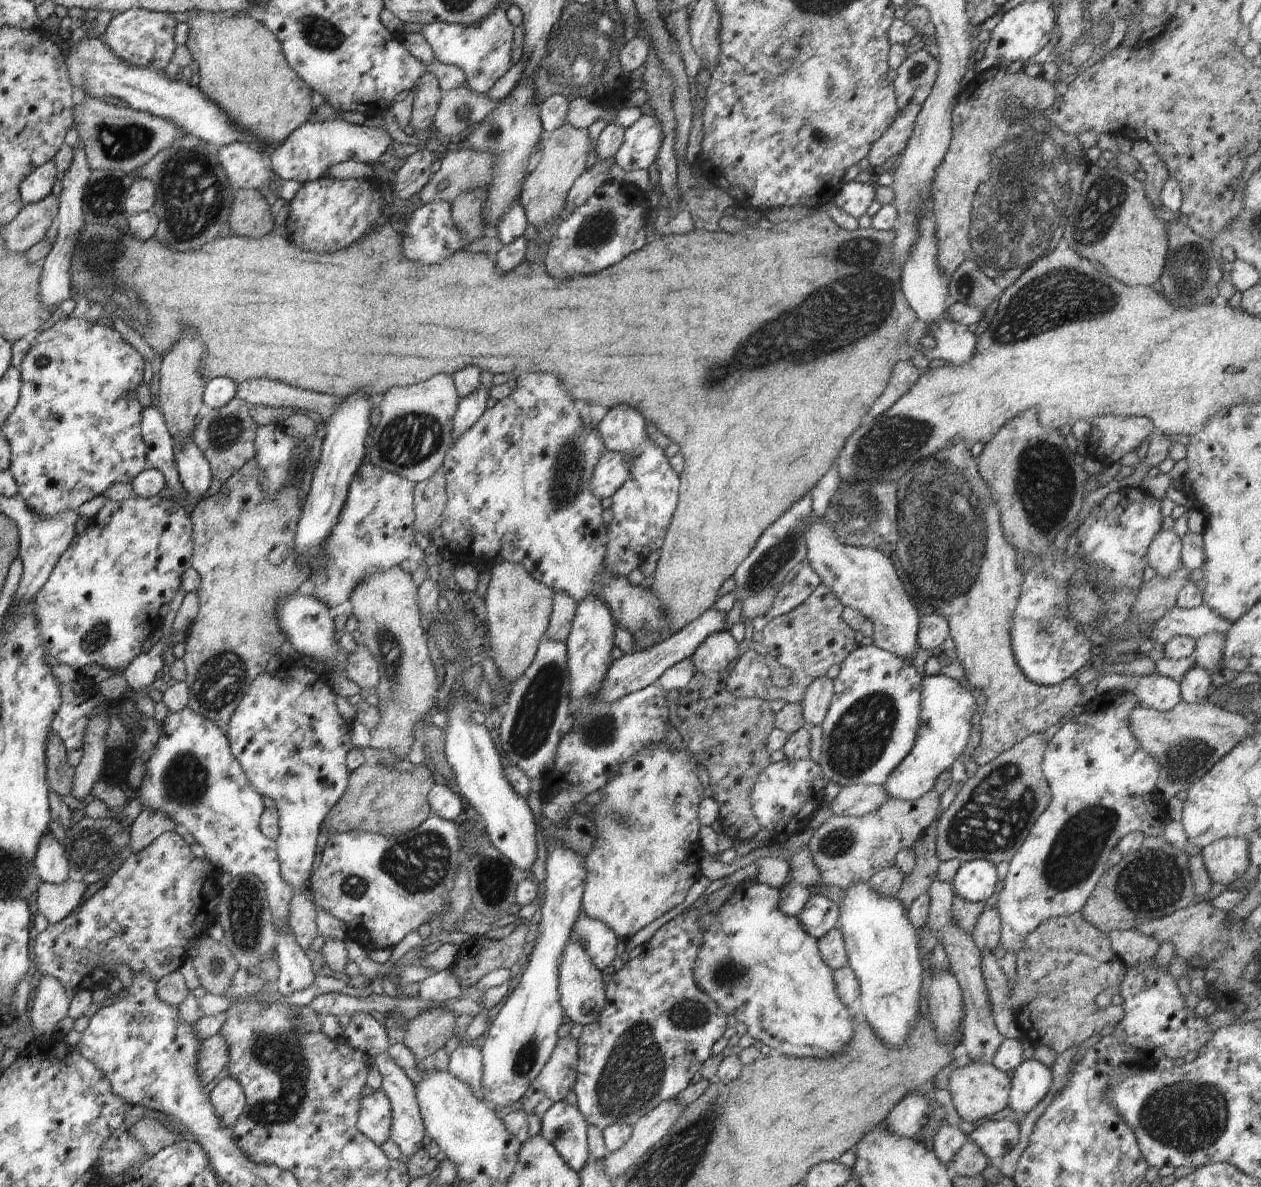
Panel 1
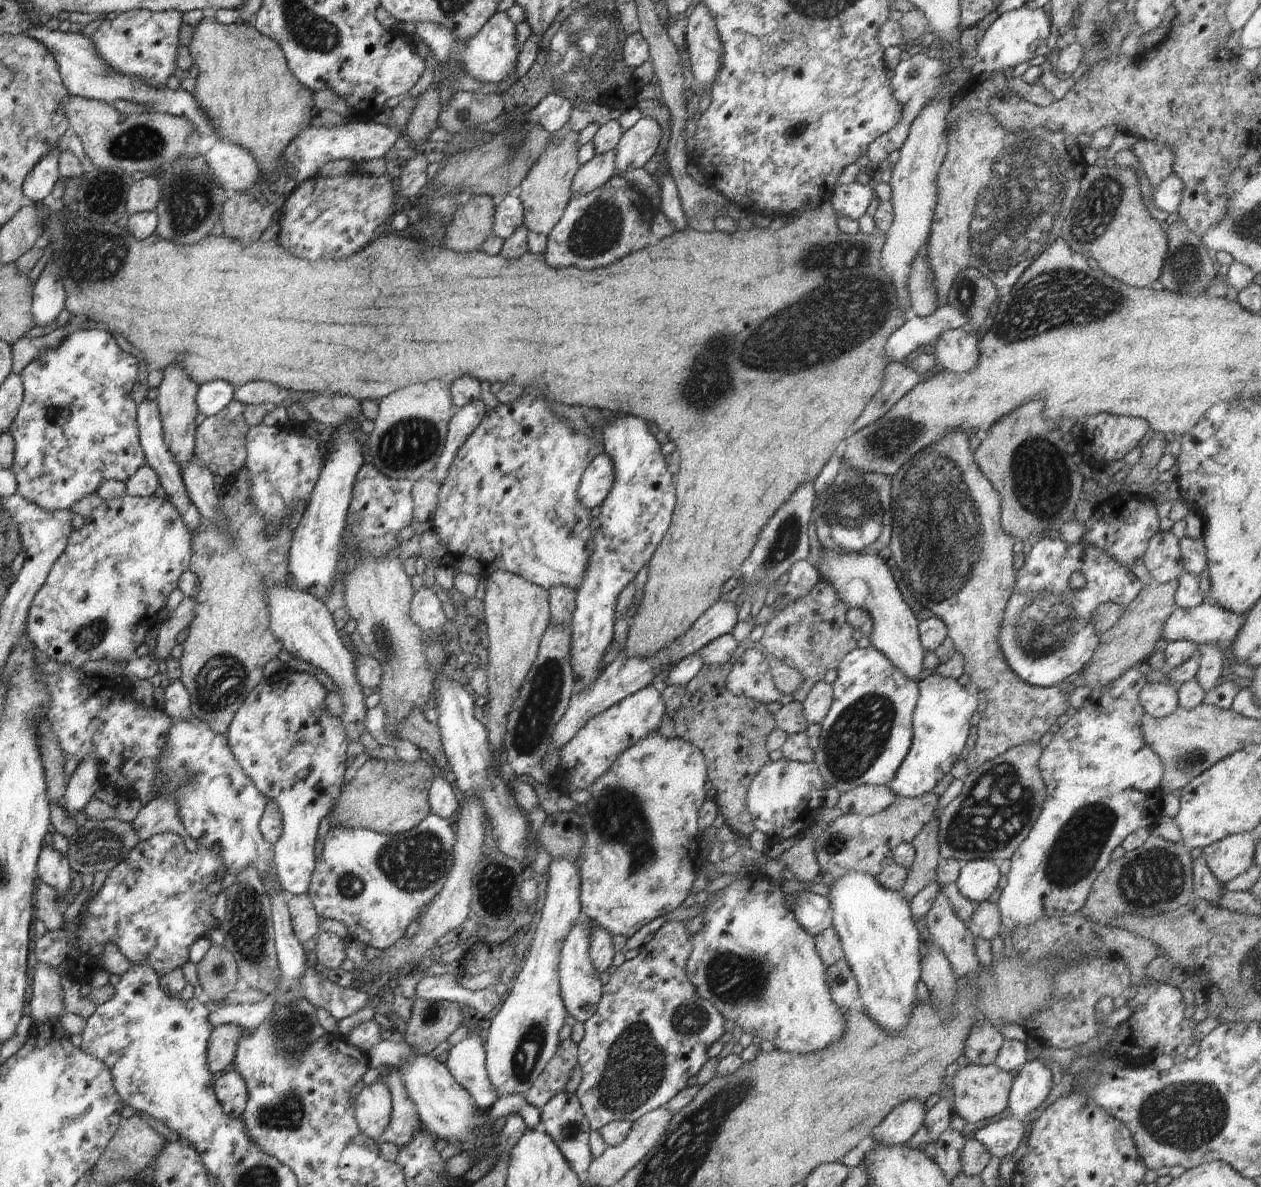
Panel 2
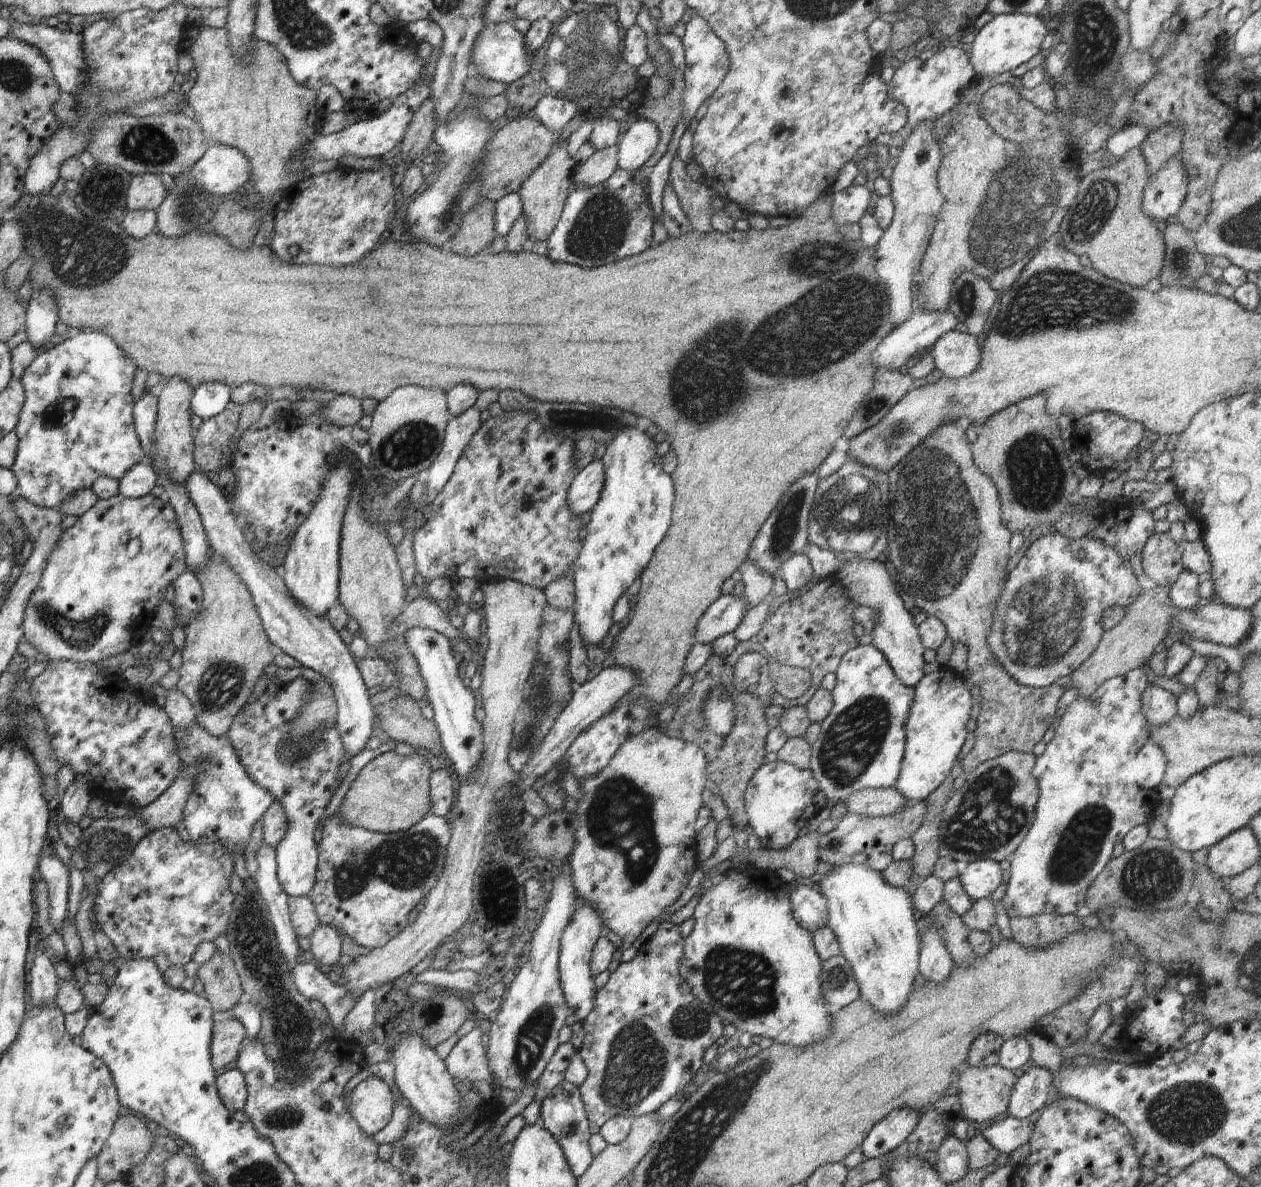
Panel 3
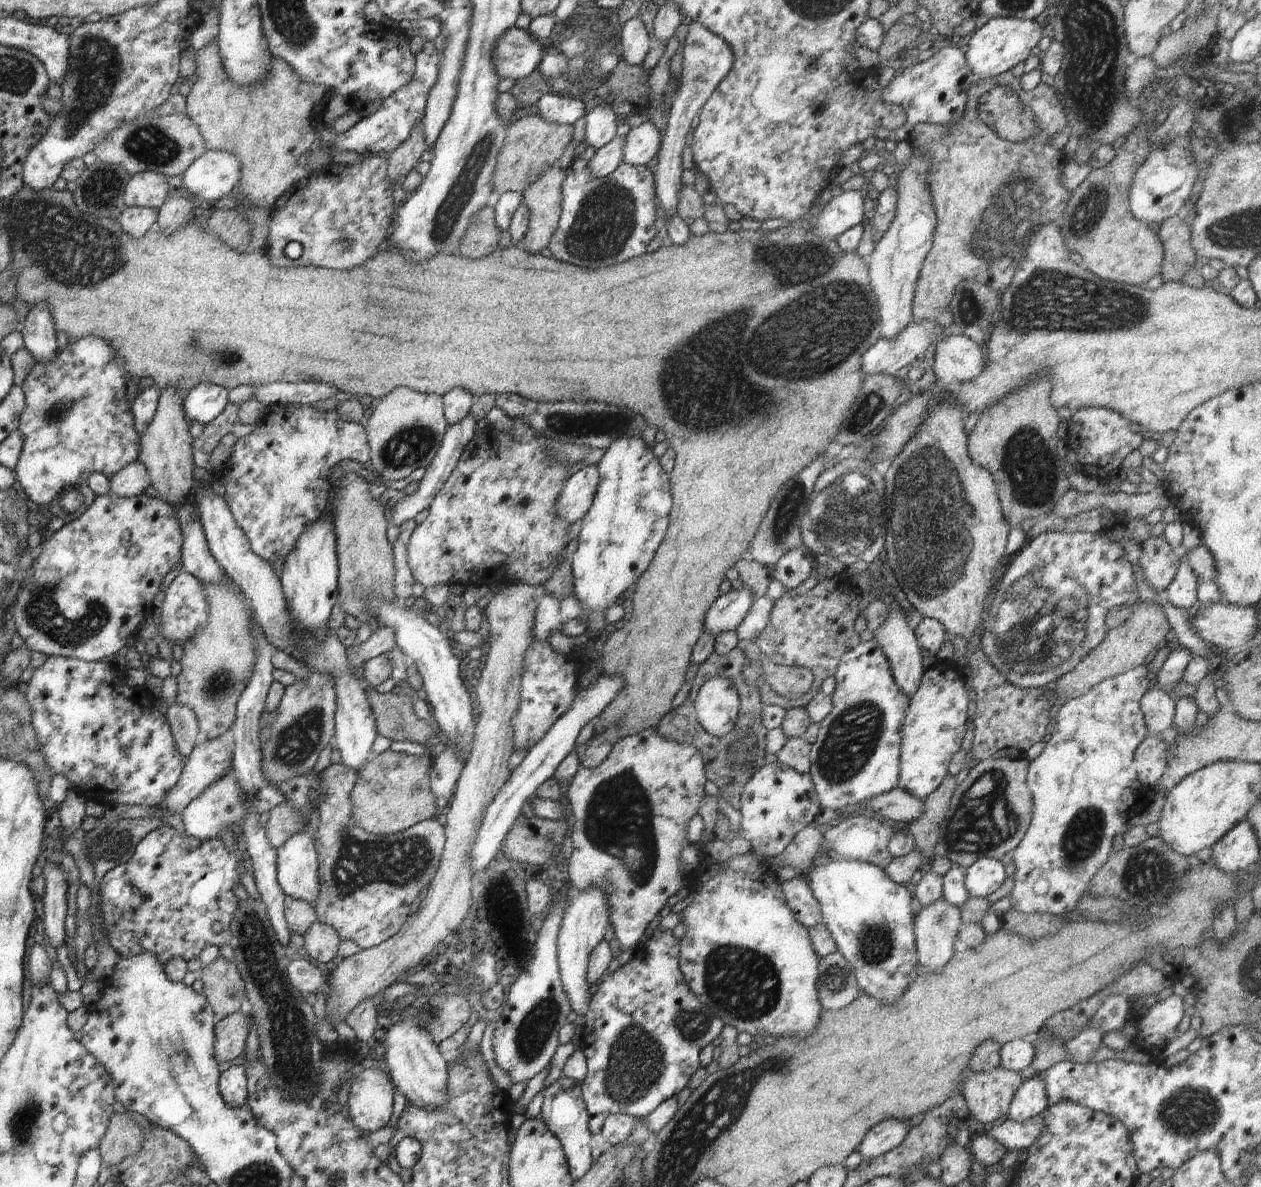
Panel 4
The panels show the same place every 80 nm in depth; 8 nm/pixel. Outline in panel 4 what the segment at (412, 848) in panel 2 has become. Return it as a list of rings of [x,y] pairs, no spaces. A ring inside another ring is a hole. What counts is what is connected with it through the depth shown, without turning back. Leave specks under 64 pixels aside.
[[[330,764],[324,771],[320,772],[320,804],[318,804],[318,814],[320,816],[320,824],[318,826],[317,832],[312,832],[312,842],[314,844],[314,849],[317,854],[317,862],[319,866],[319,880],[320,880],[320,896],[314,904],[314,911],[317,915],[317,922],[328,924],[332,926],[336,933],[338,934],[340,940],[348,940],[351,942],[356,942],[360,949],[368,949],[377,945],[380,945],[382,942],[389,940],[391,937],[398,935],[398,932],[402,929],[402,926],[410,918],[411,905],[416,900],[416,897],[420,894],[421,890],[424,889],[430,880],[434,878],[436,870],[440,863],[440,858],[442,857],[442,852],[444,851],[444,844],[446,843],[446,838],[444,834],[444,825],[442,819],[433,817],[427,819],[426,821],[420,822],[415,826],[412,826],[410,829],[405,832],[397,833],[396,835],[390,836],[374,836],[368,832],[364,832],[362,828],[359,828],[354,824],[352,820],[351,810],[352,802],[350,802],[350,792],[352,792],[357,780],[357,774],[352,770],[352,768],[346,768],[344,764]]]

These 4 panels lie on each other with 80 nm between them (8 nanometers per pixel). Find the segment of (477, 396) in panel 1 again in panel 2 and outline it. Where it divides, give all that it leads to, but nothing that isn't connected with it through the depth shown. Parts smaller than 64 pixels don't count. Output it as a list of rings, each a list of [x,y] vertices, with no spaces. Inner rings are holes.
[[[474,400],[472,404],[454,411],[452,419],[448,424],[444,451],[440,454],[433,472],[429,475],[439,485],[446,480],[448,468],[450,468],[450,464],[453,464],[456,452],[459,452],[462,444],[468,440],[468,436],[480,426],[480,422],[482,422],[484,416],[485,405],[481,400]]]

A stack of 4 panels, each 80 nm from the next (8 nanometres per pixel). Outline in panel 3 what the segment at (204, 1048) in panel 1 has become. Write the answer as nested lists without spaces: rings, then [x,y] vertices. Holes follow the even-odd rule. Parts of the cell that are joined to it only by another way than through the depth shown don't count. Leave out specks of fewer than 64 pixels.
[[[240,1020],[214,1022],[211,1040],[214,1070],[220,1070],[230,1062],[237,1060],[245,1039],[247,1039],[247,1031]]]

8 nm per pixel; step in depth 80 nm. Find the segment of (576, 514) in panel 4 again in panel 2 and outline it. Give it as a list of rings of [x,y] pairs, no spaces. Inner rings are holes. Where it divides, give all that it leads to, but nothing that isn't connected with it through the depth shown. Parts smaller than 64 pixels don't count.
[[[601,451],[588,464],[576,488],[576,496],[580,498],[580,504],[584,504],[584,508],[588,509],[599,506],[608,496],[612,488],[612,480],[614,480],[612,460]]]

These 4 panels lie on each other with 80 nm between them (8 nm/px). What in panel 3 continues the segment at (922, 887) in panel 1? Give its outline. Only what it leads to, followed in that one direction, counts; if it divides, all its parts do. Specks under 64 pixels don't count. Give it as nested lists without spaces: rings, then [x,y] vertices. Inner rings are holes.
[[[949,775],[924,802],[926,802],[926,814],[917,832],[912,834],[911,840],[915,847],[914,857],[911,859],[913,872],[910,882],[905,890],[910,896],[924,882],[924,878],[933,875],[933,869],[938,861],[939,828],[942,822],[944,804],[953,795],[954,778]]]

